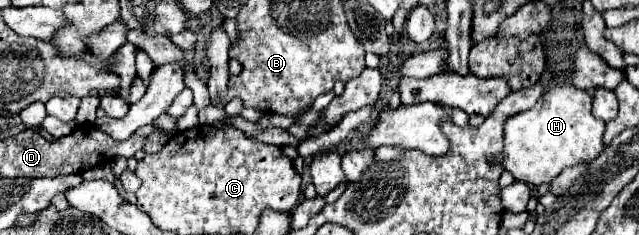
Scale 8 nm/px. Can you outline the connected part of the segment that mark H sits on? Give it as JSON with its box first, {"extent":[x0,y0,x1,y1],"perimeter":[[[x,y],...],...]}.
{"extent":[500,86,604,186],"perimeter":[[[558,86],[558,88],[548,90],[534,104],[534,108],[510,116],[504,124],[504,150],[500,154],[502,170],[508,170],[518,182],[540,186],[544,182],[552,182],[568,166],[576,166],[580,162],[596,160],[598,154],[604,150],[604,144],[602,144],[604,122],[594,118],[590,108],[592,108],[592,98],[588,92],[578,90],[574,86]]]}

